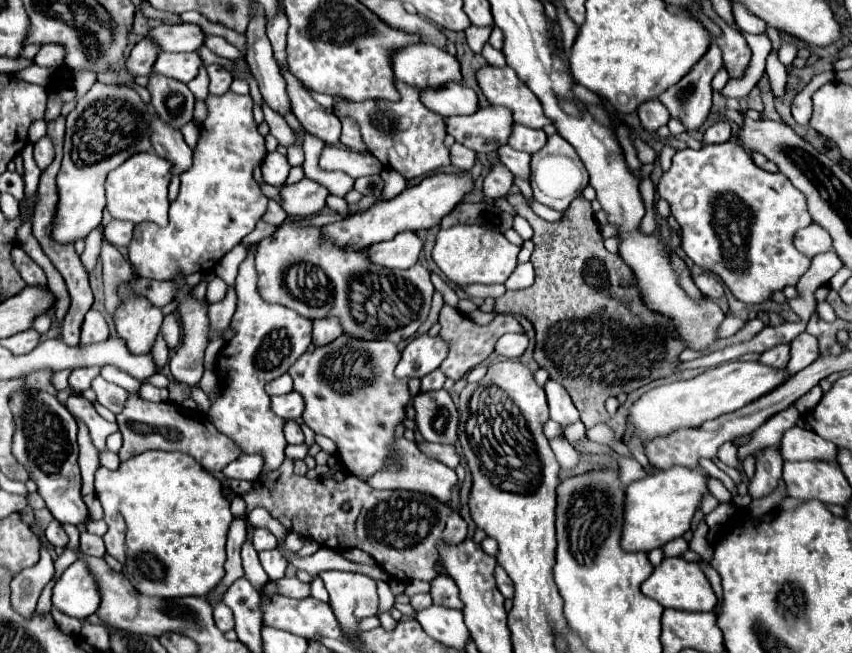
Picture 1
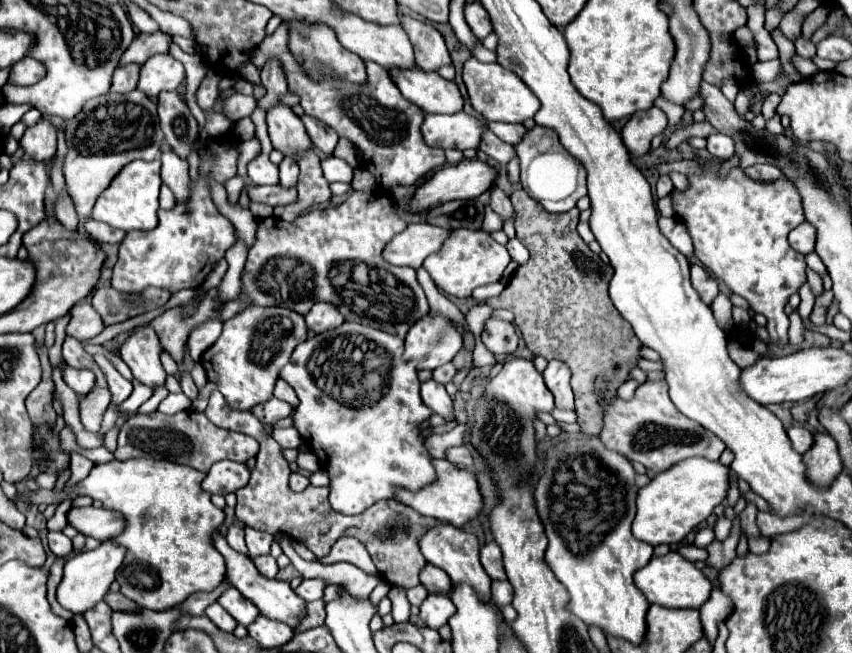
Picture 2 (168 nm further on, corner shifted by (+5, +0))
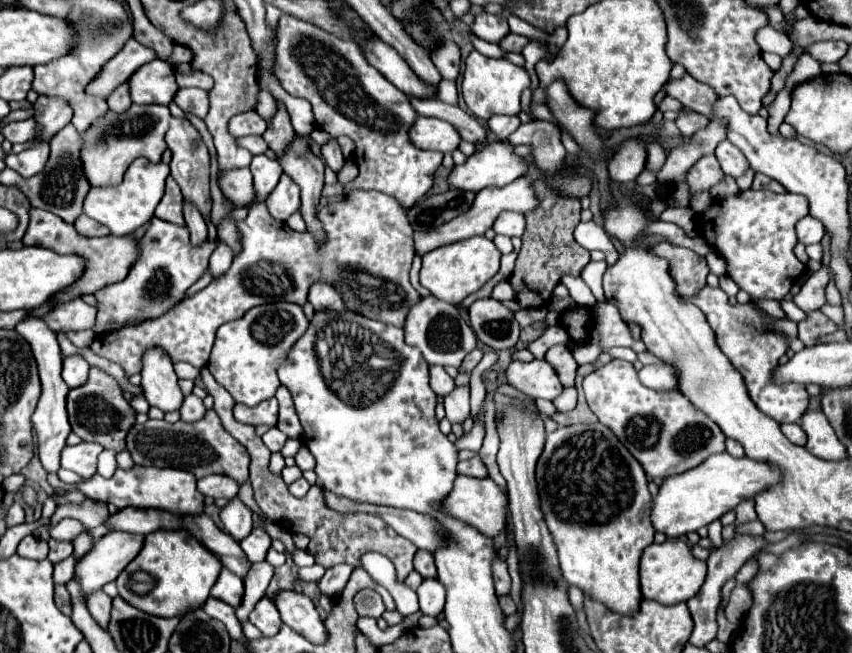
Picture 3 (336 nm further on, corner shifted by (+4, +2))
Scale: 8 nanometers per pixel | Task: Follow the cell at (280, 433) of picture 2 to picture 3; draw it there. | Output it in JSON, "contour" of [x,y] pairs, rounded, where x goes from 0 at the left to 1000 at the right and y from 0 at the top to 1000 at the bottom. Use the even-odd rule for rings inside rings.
{"contour":[[[318,654],[309,669],[309,678],[313,681],[313,688],[316,691],[330,691],[330,685],[335,681],[335,675],[337,675],[337,669],[335,669],[335,663],[330,663],[325,654]]]}

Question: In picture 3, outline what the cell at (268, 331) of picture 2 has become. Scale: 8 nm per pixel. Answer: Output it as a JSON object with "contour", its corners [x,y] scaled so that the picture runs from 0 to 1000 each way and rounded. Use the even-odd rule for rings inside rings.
{"contour":[[[316,464],[297,470],[283,489],[269,492],[255,504],[252,528],[243,565],[262,590],[278,617],[299,623],[302,617],[318,611],[330,590],[325,580],[325,565],[335,553],[339,534],[360,504],[363,492],[353,467],[344,464]]]}

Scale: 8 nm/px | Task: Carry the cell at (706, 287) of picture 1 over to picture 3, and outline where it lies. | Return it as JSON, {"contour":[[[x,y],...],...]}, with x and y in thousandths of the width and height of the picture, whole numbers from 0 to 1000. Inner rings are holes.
{"contour":[[[785,372],[769,375],[764,387],[785,400],[785,421],[790,424],[797,452],[816,452],[827,436],[827,424],[832,418],[827,394]]]}

